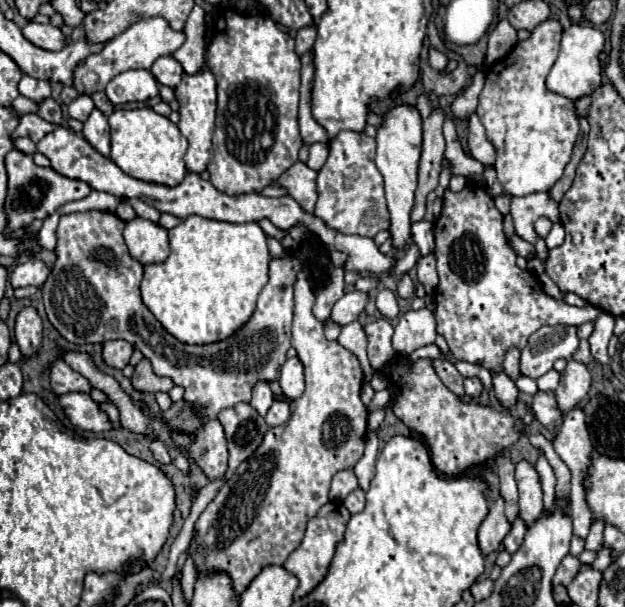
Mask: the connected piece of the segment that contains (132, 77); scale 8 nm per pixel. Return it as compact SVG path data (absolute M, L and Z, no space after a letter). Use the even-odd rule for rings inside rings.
M126 70L108 82L106 96L112 104L144 102L158 96L158 82L150 70Z

